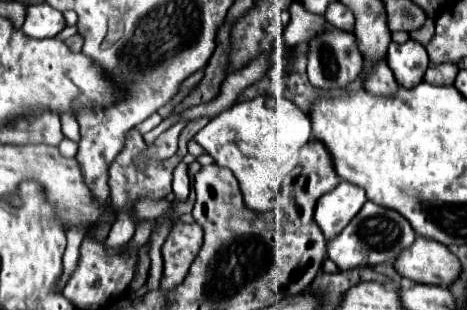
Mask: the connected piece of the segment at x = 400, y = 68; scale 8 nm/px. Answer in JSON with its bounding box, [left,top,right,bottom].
[386,39,430,87]

